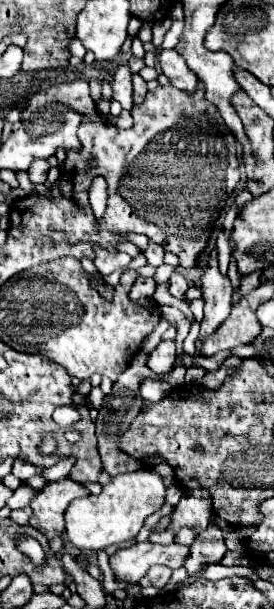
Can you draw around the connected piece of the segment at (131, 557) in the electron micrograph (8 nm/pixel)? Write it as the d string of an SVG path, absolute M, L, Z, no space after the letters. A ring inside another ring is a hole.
M135 543L129 549L119 549L111 559L111 569L115 579L139 583L151 565L167 565L169 569L179 569L189 557L189 547L179 543L157 545L157 543Z

